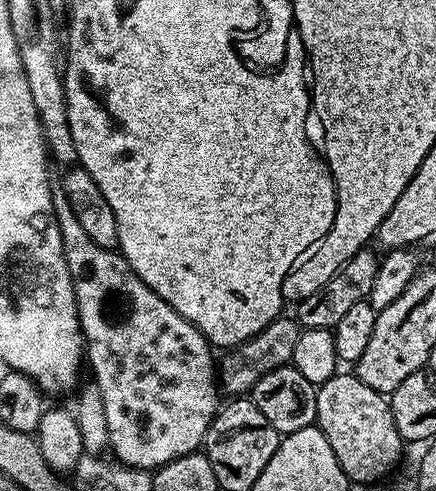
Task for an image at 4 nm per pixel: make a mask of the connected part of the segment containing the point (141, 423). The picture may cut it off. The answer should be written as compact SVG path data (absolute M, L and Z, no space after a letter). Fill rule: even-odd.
M56 186L52 190L52 213L56 216L58 222L58 230L62 234L62 250L66 258L66 266L70 270L70 278L74 286L74 294L76 295L76 314L80 318L80 331L84 333L84 343L86 345L86 364L92 367L94 381L98 390L101 391L102 405L105 406L106 426L109 428L108 445L110 452L117 456L119 463L125 468L146 468L155 470L163 466L166 462L174 462L174 458L182 458L186 454L197 451L204 443L204 435L208 433L208 428L212 425L212 419L216 417L216 413L222 407L222 389L218 383L218 360L214 353L213 345L209 344L202 333L186 318L179 316L165 300L160 297L157 292L150 290L150 286L146 286L146 282L142 282L142 278L138 278L138 274L134 274L134 270L128 265L119 251L111 248L103 248L94 242L90 242L90 238L86 238L86 230L82 230L82 226L78 222L78 218L74 218L74 214L70 210L70 202L66 198L63 187Z

